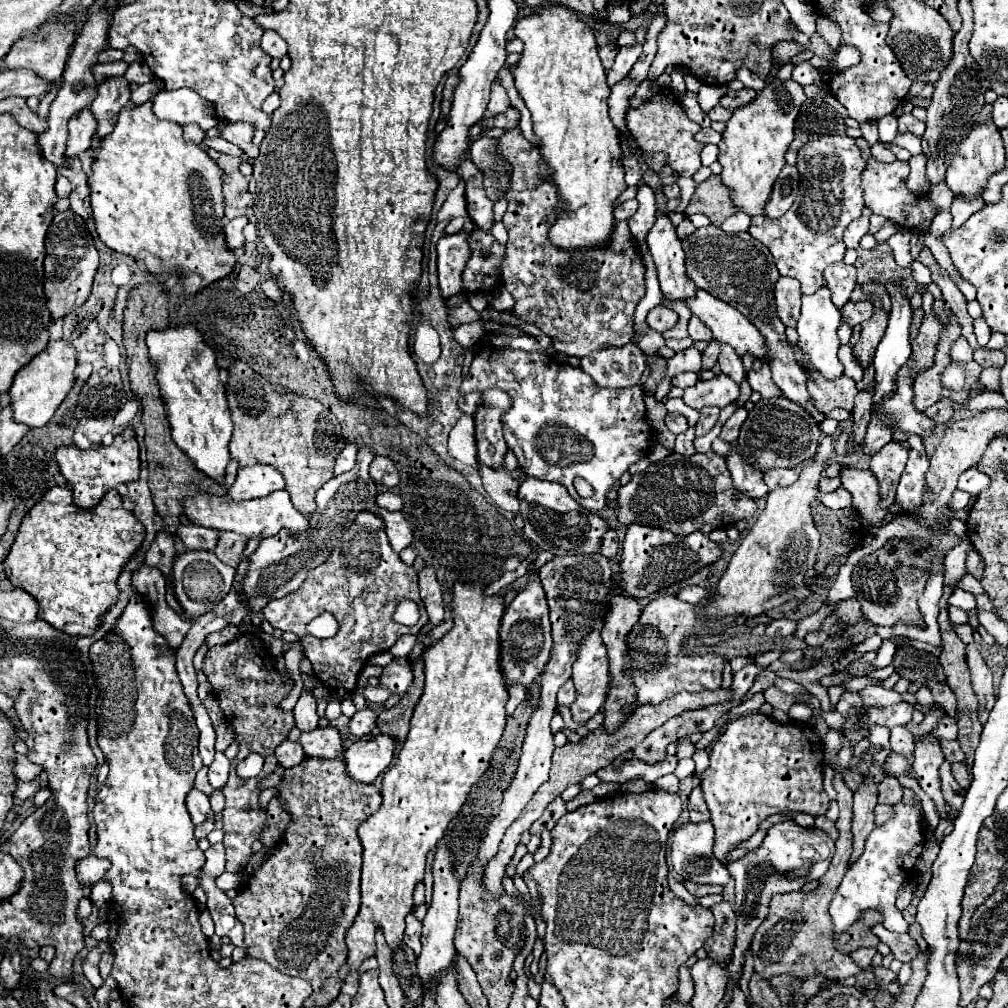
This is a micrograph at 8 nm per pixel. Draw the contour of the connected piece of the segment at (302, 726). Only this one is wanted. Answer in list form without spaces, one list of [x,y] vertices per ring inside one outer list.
[[[303,692],[297,706],[293,708],[293,716],[295,716],[295,728],[299,728],[301,732],[311,732],[317,728],[317,712],[315,712],[315,696],[311,692]]]

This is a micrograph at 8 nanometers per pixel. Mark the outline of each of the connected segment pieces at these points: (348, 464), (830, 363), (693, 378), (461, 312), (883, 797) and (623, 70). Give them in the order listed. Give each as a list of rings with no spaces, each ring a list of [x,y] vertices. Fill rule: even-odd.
[[[347,444],[343,448],[343,452],[335,460],[335,474],[349,472],[355,466],[355,456],[357,456],[357,446],[355,444]]]
[[[827,286],[819,288],[815,294],[811,296],[803,296],[801,298],[801,316],[797,320],[797,348],[807,356],[809,364],[827,380],[835,380],[843,374],[843,364],[837,358],[837,350],[839,350],[839,338],[837,338],[837,330],[841,324],[841,314],[839,310],[833,306],[831,302],[831,292]]]
[[[681,372],[681,374],[677,374],[677,376],[673,378],[673,384],[685,390],[685,388],[689,388],[689,386],[695,386],[697,380],[699,380],[699,376],[697,376],[695,372]]]
[[[467,300],[449,308],[449,324],[453,328],[457,328],[461,324],[469,324],[469,322],[483,322],[483,320],[481,320],[481,314],[475,312]]]
[[[885,776],[879,784],[879,804],[895,804],[901,800],[901,784],[893,776]]]
[[[647,24],[637,30],[637,46],[621,48],[621,50],[619,50],[613,68],[607,72],[607,84],[609,84],[609,88],[613,88],[617,82],[621,82],[621,80],[629,74],[629,70],[633,68],[633,64],[637,62],[637,58],[639,58],[639,54],[641,54],[643,40],[645,40],[645,32],[647,32]]]

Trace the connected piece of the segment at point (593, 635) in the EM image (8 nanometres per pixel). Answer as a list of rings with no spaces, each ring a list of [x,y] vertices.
[[[603,616],[599,618],[599,624],[595,624],[595,628],[587,634],[587,640],[579,646],[579,652],[577,652],[577,660],[573,664],[573,682],[575,682],[575,690],[577,690],[577,700],[571,704],[571,714],[573,714],[573,720],[577,724],[585,724],[591,716],[595,716],[603,702],[605,702],[605,696],[607,696],[607,690],[609,690],[609,660],[607,660],[607,648],[601,640],[601,630],[603,630]]]

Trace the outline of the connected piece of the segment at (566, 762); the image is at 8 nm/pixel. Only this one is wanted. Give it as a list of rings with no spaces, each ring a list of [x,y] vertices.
[[[719,688],[719,690],[713,690],[713,692],[709,692],[709,690],[703,690],[703,692],[677,692],[675,696],[663,700],[663,702],[657,704],[657,706],[651,706],[651,704],[637,706],[637,710],[629,716],[629,720],[627,720],[619,730],[615,730],[613,734],[607,734],[607,732],[603,730],[603,726],[601,726],[597,732],[587,734],[579,744],[571,744],[571,742],[569,742],[569,744],[565,744],[563,748],[555,748],[555,752],[553,752],[553,762],[551,762],[551,772],[549,772],[549,780],[533,794],[531,802],[523,808],[521,816],[507,828],[507,832],[505,832],[501,844],[499,844],[499,852],[491,858],[491,864],[487,864],[487,868],[485,868],[485,878],[483,878],[483,882],[485,882],[485,888],[491,892],[493,900],[499,900],[499,896],[505,894],[505,890],[503,890],[505,868],[507,868],[507,864],[511,862],[511,858],[513,858],[513,854],[515,854],[515,848],[517,848],[517,844],[519,844],[521,834],[523,834],[525,830],[529,830],[535,820],[539,820],[539,816],[541,816],[541,812],[547,808],[547,804],[551,804],[551,800],[555,800],[557,796],[561,796],[561,792],[563,792],[567,786],[579,784],[585,776],[595,774],[597,770],[601,770],[601,768],[605,768],[607,764],[611,764],[619,754],[623,754],[623,752],[627,752],[627,750],[633,750],[637,744],[641,744],[641,742],[647,738],[649,732],[653,732],[655,728],[659,728],[659,726],[661,726],[663,722],[667,722],[669,718],[679,716],[679,714],[685,712],[685,710],[707,708],[707,706],[711,706],[711,704],[723,704],[723,702],[727,702],[727,700],[731,700],[731,688]]]

